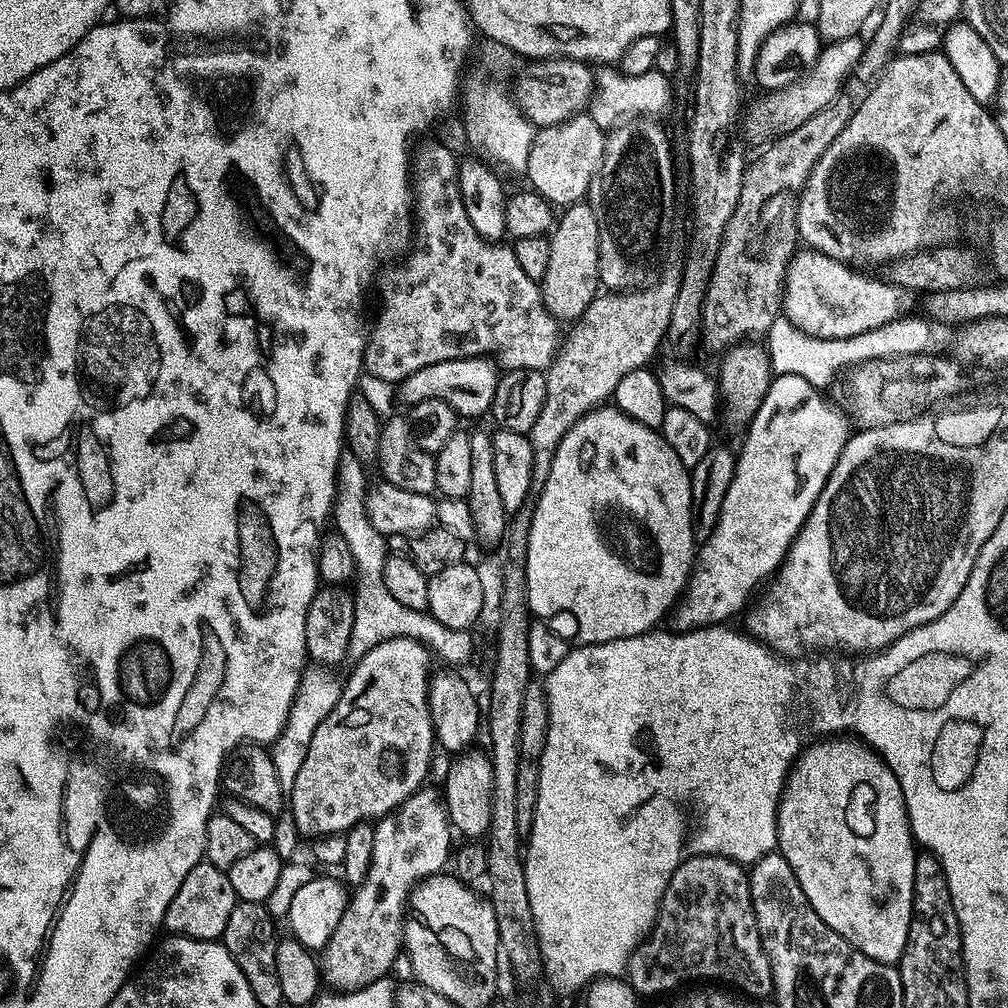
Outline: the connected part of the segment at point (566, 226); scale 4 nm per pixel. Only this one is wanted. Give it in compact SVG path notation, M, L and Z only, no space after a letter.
M591 203L569 204L559 213L550 232L550 262L546 266L544 279L539 281L540 297L544 299L546 310L558 322L575 322L592 305L601 291L599 270L600 236L602 229L596 221L596 209Z

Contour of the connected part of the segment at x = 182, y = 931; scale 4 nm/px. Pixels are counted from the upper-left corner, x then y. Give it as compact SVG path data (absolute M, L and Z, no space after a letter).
M201 862L186 874L178 894L170 902L164 915L163 927L172 934L189 936L195 940L219 941L226 930L226 922L230 922L230 910L237 904L236 891L230 886L227 871L216 868L213 864Z

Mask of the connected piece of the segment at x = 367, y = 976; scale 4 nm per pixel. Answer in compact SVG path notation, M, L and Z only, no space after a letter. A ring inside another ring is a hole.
M380 920L380 928L376 928L376 932L364 932L364 924L356 924L356 932L336 928L334 934L330 934L322 949L324 957L321 955L318 960L323 983L329 989L337 993L353 992L389 975L396 955L399 952L401 955L404 930L396 932L396 924L392 924L392 920ZM380 928L384 928L384 932L380 932Z

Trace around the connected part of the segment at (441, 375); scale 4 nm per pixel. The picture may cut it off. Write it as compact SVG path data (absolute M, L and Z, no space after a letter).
M481 356L424 366L422 370L416 370L414 374L399 383L400 398L408 406L426 399L440 399L446 402L461 419L476 418L484 412L486 414L492 407L500 377L497 367L489 362L491 362L489 359Z

